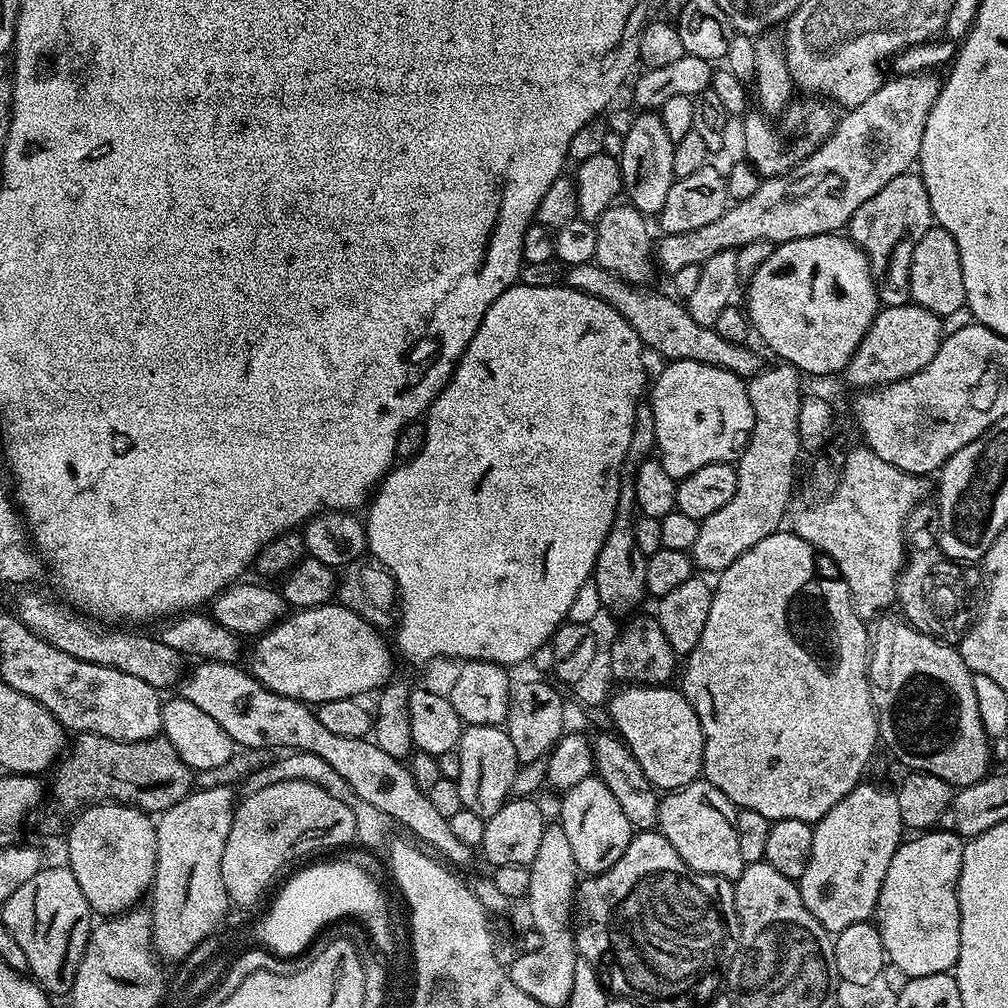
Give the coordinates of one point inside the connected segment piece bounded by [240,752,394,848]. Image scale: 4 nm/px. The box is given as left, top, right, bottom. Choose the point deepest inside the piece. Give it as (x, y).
(371, 824)

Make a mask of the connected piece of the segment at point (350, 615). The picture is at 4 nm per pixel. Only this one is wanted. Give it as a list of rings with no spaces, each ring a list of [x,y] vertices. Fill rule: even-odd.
[[[337,602],[301,608],[279,620],[253,643],[257,644],[252,648],[250,671],[274,694],[303,700],[309,706],[338,698],[360,698],[363,692],[375,693],[393,679],[394,652],[383,634],[379,627]]]

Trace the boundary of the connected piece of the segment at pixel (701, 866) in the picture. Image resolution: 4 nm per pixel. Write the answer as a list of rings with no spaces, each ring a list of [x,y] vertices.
[[[698,778],[693,784],[669,791],[661,799],[656,822],[658,831],[668,839],[670,846],[674,846],[674,850],[678,850],[686,866],[695,872],[725,876],[735,882],[745,866],[738,846],[737,811],[736,805],[722,794],[722,790],[715,788],[709,780]]]

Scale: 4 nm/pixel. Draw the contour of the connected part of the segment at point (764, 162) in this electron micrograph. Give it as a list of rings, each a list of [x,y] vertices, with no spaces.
[[[828,102],[816,103],[820,104],[804,104],[801,108],[789,106],[775,121],[776,128],[772,128],[773,123],[769,117],[759,110],[749,111],[743,117],[744,150],[748,154],[746,160],[756,169],[760,178],[781,176],[790,169],[798,167],[803,160],[810,158],[810,154],[814,154],[814,150],[818,150],[835,130],[838,119],[837,109]]]

